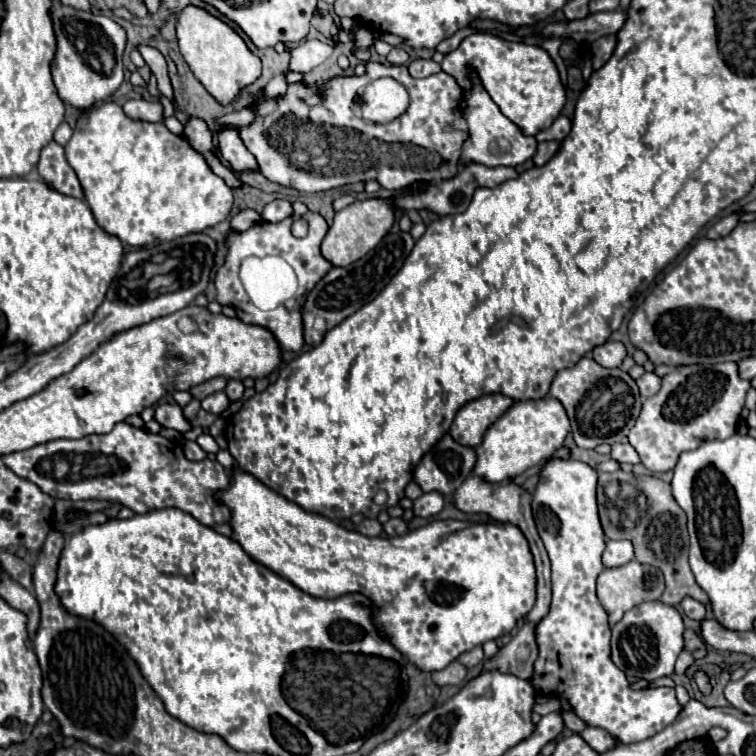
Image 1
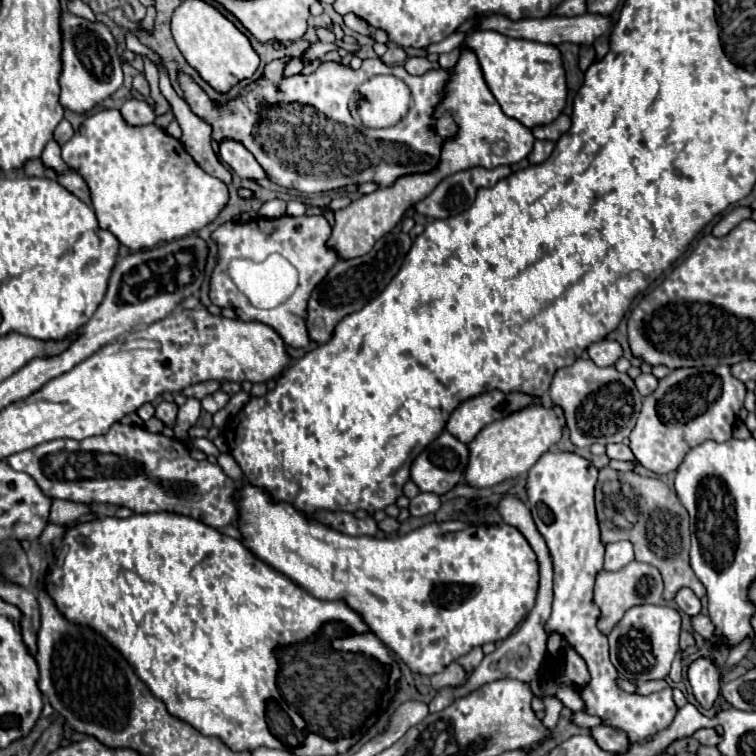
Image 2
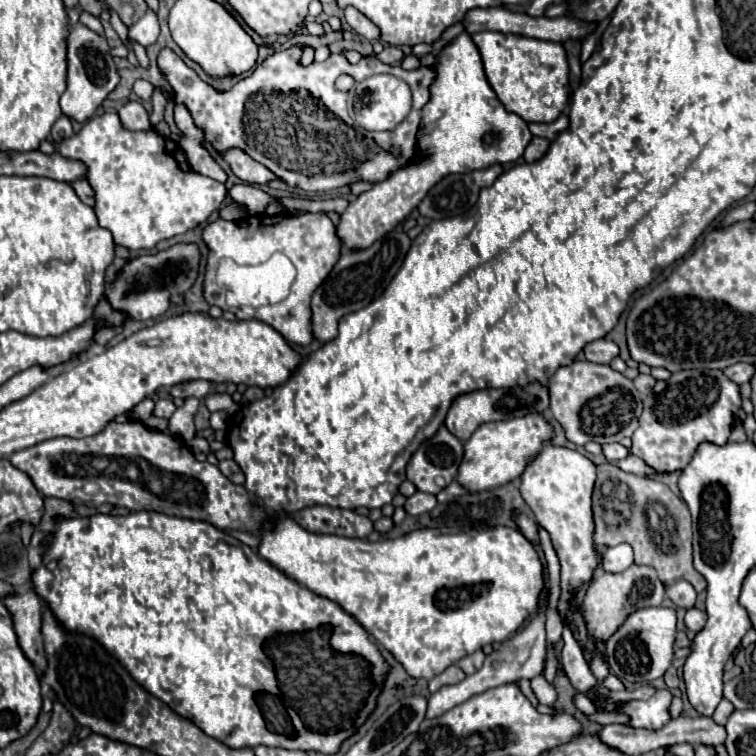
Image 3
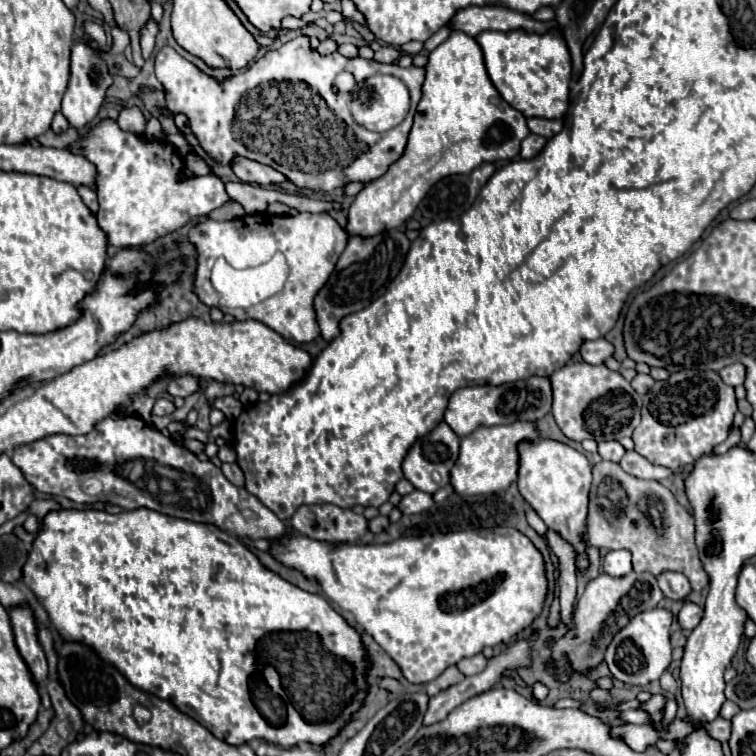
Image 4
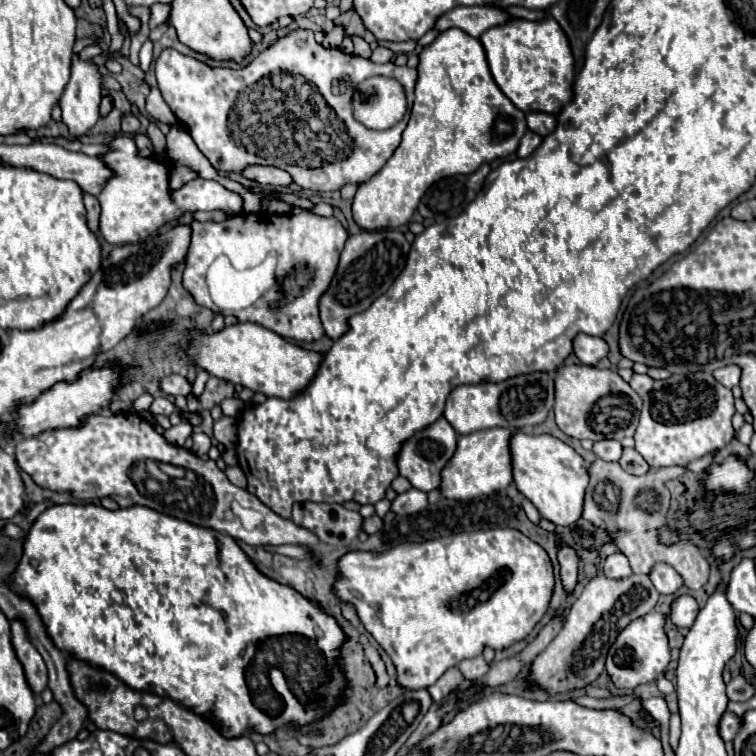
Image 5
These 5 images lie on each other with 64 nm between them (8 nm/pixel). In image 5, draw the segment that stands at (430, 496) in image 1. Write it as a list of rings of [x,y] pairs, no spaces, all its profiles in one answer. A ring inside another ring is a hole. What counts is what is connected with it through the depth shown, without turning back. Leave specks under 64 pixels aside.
[[[410,488],[402,494],[398,494],[394,500],[392,500],[392,512],[396,516],[408,516],[408,514],[416,514],[420,510],[424,510],[424,506],[428,506],[428,498],[426,498],[426,492],[418,490],[418,488]]]

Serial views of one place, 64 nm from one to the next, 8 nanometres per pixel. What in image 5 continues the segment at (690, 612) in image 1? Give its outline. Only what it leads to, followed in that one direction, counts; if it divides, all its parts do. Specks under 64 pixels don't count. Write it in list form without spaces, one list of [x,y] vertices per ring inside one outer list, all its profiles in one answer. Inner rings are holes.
[[[664,562],[654,564],[648,576],[650,576],[652,584],[656,586],[656,590],[662,594],[674,594],[684,584],[684,582],[680,582],[680,574],[676,574],[676,570],[672,570],[672,566],[668,566]]]

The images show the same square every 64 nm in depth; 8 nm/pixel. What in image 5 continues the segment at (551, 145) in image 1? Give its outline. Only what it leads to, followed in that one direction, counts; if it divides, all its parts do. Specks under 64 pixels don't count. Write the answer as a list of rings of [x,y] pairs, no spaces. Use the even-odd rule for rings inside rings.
[[[526,130],[526,134],[524,134],[522,140],[520,140],[520,146],[518,146],[518,150],[516,150],[518,158],[526,158],[528,154],[532,154],[532,150],[536,150],[536,146],[540,146],[540,142],[542,142],[542,138],[540,138],[536,132]]]

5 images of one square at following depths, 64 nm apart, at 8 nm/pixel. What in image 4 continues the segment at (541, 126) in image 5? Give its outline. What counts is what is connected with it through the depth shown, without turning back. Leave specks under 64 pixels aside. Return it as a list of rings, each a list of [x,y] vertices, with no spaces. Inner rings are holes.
[[[528,118],[528,128],[534,134],[540,134],[544,138],[552,138],[552,134],[558,134],[562,126],[562,120],[548,120],[548,118]]]

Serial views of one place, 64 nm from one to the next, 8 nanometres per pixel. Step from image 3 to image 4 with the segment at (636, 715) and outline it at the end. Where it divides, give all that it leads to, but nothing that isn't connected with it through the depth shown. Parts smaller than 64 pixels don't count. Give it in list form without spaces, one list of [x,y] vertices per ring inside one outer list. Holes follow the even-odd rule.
[[[660,694],[652,696],[646,704],[642,704],[642,708],[652,714],[654,722],[660,722],[662,720],[662,708],[664,708],[664,696],[660,696]]]

